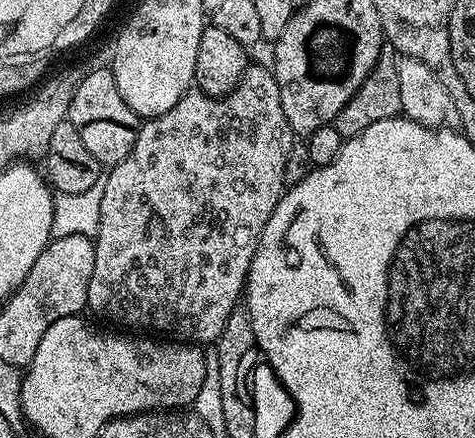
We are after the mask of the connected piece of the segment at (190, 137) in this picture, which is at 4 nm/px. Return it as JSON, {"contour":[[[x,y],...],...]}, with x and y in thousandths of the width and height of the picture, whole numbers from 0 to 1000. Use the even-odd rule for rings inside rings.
{"contour":[[[526,148],[505,180],[503,194],[482,217],[436,217],[425,205],[394,208],[366,240],[366,249],[349,249],[322,272],[297,279],[295,301],[282,322],[282,340],[253,372],[234,374],[229,395],[217,411],[215,486],[211,489],[211,521],[204,523],[198,553],[198,623],[189,632],[185,653],[183,708],[213,719],[232,735],[253,735],[261,751],[276,751],[286,760],[326,760],[337,769],[368,769],[379,779],[394,779],[406,788],[453,785],[463,772],[476,733],[486,728],[499,708],[497,689],[507,689],[514,658],[522,644],[526,596],[543,568],[543,550],[552,541],[552,523],[560,523],[560,505],[568,505],[568,486],[585,468],[585,459],[602,434],[598,397],[602,395],[602,358],[611,358],[611,340],[619,324],[619,301],[602,276],[602,258],[594,258],[594,231],[585,212],[585,185],[571,160],[556,153]]]}

